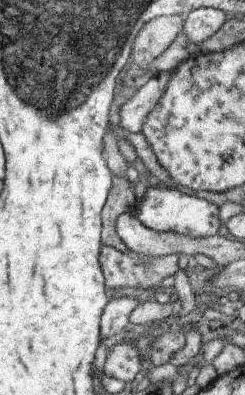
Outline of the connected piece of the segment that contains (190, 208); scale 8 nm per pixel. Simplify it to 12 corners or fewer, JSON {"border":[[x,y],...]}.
{"border":[[150,185],[132,208],[165,235],[222,233],[212,201]]}

